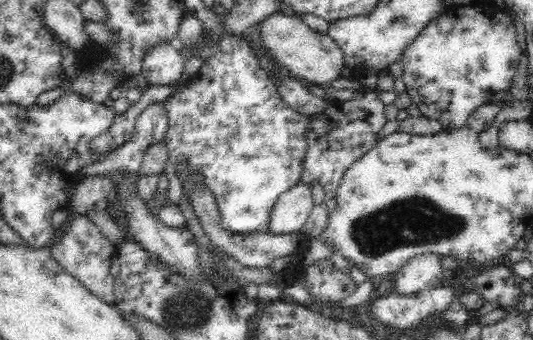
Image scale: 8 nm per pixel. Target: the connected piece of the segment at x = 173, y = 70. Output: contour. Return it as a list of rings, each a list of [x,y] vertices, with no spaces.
[[[175,41],[161,43],[146,52],[140,81],[148,85],[171,85],[181,79],[184,63]]]

